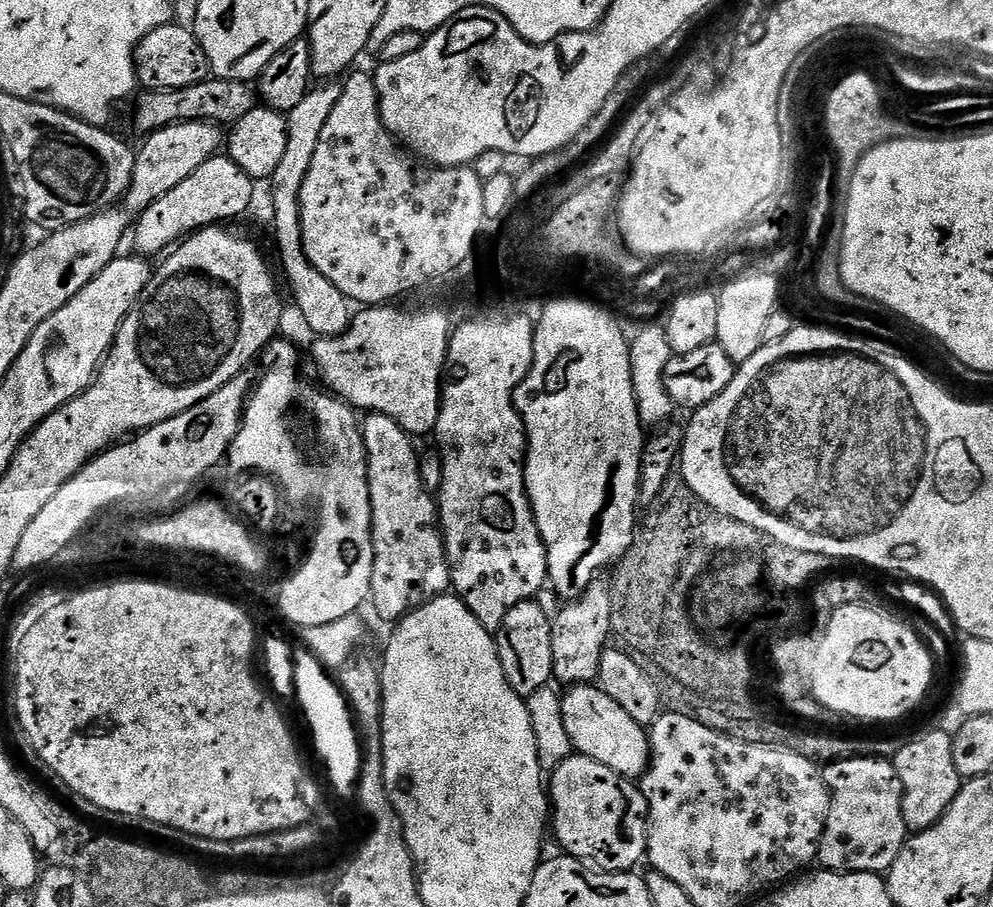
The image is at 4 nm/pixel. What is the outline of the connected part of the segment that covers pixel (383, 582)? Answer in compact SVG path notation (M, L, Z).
M372 414L367 417L368 421L363 421L362 431L364 433L364 449L368 455L368 485L370 486L370 506L372 507L372 545L374 546L374 570L372 571L372 594L370 597L370 608L377 612L384 620L398 622L408 615L413 608L420 608L427 600L433 600L436 596L443 596L451 589L452 579L450 578L450 566L448 565L448 555L444 549L444 533L440 530L440 509L433 493L424 487L424 479L420 477L420 462L417 449L412 449L413 437L398 426L389 416Z

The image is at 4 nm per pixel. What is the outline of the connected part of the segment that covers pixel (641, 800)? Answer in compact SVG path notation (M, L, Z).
M573 754L550 772L550 828L567 855L602 872L631 872L648 850L648 803L629 777L619 776L594 758Z

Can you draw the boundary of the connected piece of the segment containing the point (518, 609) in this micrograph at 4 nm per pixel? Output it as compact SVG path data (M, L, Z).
M535 599L522 602L506 614L502 626L496 633L496 649L502 662L502 670L506 670L506 682L518 695L530 697L538 690L549 687L553 683L554 654L550 639L552 616Z

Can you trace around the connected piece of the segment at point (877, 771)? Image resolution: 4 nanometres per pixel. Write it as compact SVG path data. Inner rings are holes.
M838 760L823 769L828 793L832 796L830 814L826 818L824 833L820 839L818 864L829 872L887 873L894 858L902 850L910 833L902 818L902 794L904 787L896 773L895 763L886 760Z

